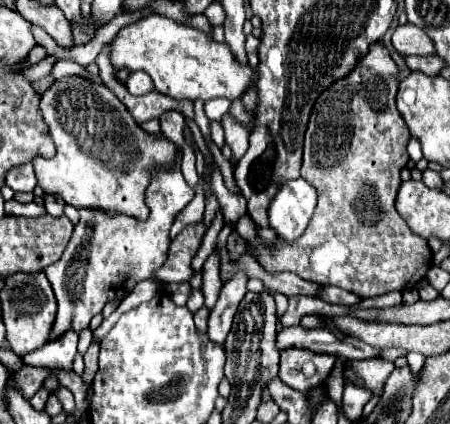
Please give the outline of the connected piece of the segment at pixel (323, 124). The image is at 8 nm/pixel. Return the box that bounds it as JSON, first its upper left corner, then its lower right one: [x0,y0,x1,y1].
[247,41,433,297]

